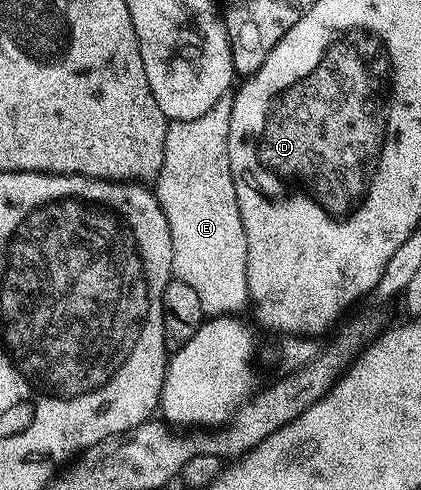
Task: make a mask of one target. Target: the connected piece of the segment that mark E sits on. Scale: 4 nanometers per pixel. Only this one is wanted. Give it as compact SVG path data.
M232 95L218 97L202 117L194 117L194 121L169 122L166 129L166 145L162 157L160 175L154 181L156 200L162 205L166 219L170 225L170 241L172 242L172 273L175 278L186 281L194 293L198 293L198 301L202 301L205 316L235 316L245 306L249 306L247 257L248 245L246 229L242 225L242 213L234 177L230 173L230 113L232 112Z

